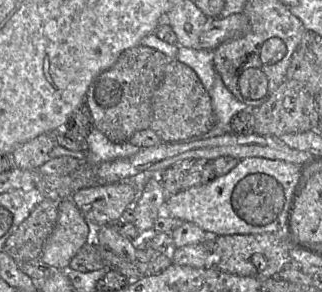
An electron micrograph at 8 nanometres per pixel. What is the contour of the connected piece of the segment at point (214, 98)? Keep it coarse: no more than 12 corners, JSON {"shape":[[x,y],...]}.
{"shape":[[217,73],[208,93],[215,122],[200,139],[230,133],[234,116],[249,109]]}

